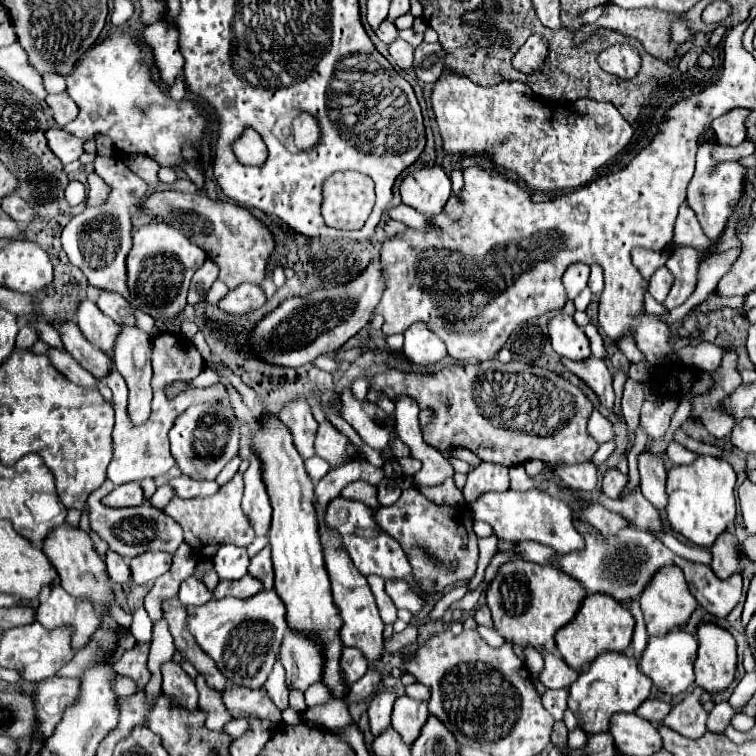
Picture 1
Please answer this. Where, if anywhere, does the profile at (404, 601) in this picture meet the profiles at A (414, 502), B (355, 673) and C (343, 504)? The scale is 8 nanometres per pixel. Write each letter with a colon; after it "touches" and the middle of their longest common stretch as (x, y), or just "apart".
A: touches (419, 593)
B: apart
C: touches (399, 579)

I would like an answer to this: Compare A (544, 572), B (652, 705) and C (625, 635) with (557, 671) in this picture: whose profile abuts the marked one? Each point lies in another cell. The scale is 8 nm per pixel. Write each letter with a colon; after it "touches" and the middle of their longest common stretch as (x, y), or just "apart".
A: touches (548, 651)
B: apart
C: touches (566, 662)

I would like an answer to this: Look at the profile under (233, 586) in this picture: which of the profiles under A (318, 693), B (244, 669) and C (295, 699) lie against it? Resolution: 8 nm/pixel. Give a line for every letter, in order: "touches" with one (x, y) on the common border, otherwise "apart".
A: apart
B: touches (238, 597)
C: apart

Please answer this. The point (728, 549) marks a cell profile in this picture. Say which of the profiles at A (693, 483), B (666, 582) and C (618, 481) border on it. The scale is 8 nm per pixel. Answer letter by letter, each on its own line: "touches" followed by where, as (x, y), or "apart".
A: touches (717, 538)
B: apart
C: apart

